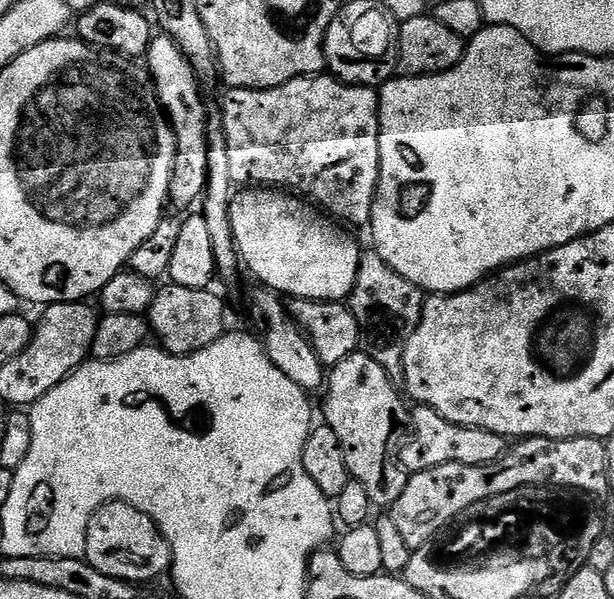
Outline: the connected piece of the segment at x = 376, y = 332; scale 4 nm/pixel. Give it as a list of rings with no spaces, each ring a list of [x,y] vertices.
[[[374,250],[361,255],[360,269],[356,275],[356,284],[352,287],[350,307],[354,318],[358,318],[360,335],[366,345],[366,351],[374,362],[386,370],[390,382],[397,390],[404,388],[404,355],[406,342],[422,318],[426,293],[414,282],[402,278]]]

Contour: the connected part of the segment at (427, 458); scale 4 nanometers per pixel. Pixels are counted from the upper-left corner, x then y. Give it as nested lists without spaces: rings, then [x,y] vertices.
[[[416,406],[410,412],[410,435],[400,451],[400,461],[405,472],[411,474],[430,470],[450,462],[462,462],[466,466],[493,464],[506,451],[505,437],[485,428],[464,428],[460,424],[442,418],[432,408]]]

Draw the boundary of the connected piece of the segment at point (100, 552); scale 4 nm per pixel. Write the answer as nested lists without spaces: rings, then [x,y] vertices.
[[[109,499],[88,518],[86,550],[84,556],[94,570],[110,574],[119,580],[156,580],[167,573],[172,566],[172,547],[160,532],[159,526],[142,510],[124,503],[123,500]]]

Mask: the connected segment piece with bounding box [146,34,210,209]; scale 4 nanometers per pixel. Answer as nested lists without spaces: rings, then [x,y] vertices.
[[[153,35],[146,53],[146,67],[156,87],[172,133],[176,139],[176,153],[173,156],[172,181],[168,190],[171,207],[188,208],[205,195],[208,187],[208,118],[210,109],[200,97],[201,77],[196,75],[192,63],[182,54],[178,45],[166,35]]]

